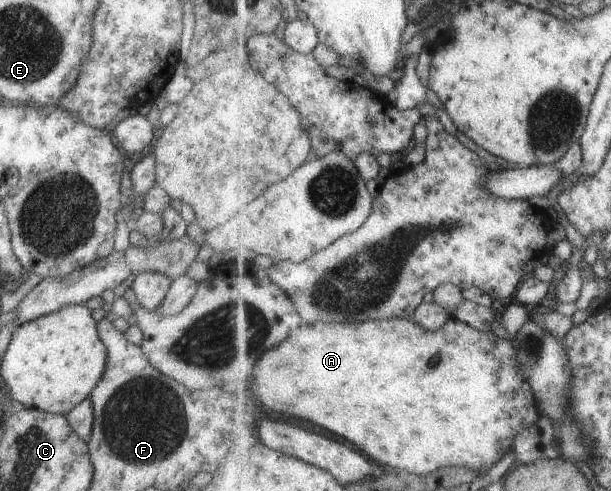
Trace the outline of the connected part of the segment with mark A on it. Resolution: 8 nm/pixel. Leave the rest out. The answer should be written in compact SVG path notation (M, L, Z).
M399 317L344 324L324 322L303 324L300 328L293 330L286 341L278 346L276 352L272 348L264 354L255 368L254 382L250 390L254 392L256 403L262 405L264 412L275 412L276 415L276 410L278 410L282 412L282 415L290 414L290 416L296 416L326 428L331 433L342 436L350 443L357 445L375 464L381 463L391 469L416 475L432 475L444 467L466 467L476 472L483 472L504 458L504 454L510 451L516 434L543 422L535 395L532 394L532 388L520 372L520 362L518 362L513 342L514 340L508 340L508 338L498 338L493 332L478 330L455 318L448 320L445 326L436 331L428 330L422 324Z

